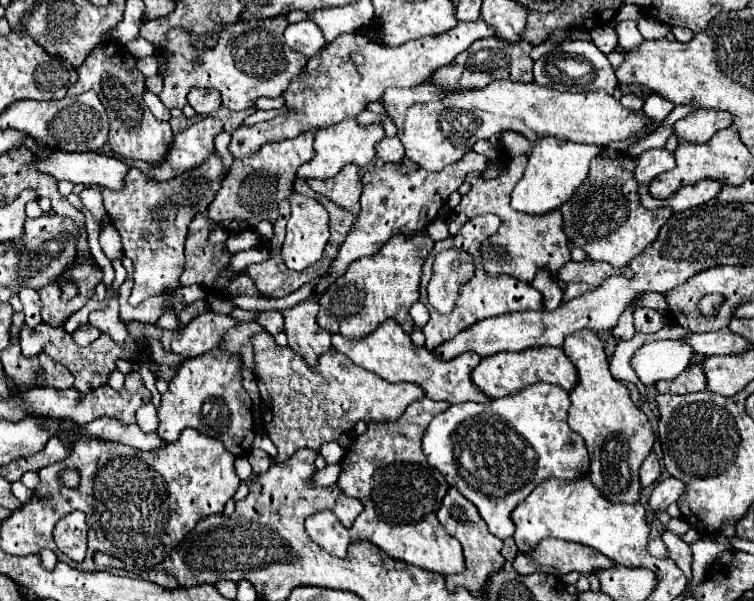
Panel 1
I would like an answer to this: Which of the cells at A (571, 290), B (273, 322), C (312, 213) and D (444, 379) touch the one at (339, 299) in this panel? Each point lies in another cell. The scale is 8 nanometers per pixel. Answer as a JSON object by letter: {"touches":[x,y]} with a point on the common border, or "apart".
{"A":"apart","B":"apart","C":"apart","D":{"touches":[373,330]}}

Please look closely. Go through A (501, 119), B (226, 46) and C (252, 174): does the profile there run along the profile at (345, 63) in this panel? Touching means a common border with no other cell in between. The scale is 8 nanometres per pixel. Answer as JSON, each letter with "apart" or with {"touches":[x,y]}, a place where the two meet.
{"A":{"touches":[401,88]},"B":{"touches":[292,77]},"C":{"touches":[273,142]}}

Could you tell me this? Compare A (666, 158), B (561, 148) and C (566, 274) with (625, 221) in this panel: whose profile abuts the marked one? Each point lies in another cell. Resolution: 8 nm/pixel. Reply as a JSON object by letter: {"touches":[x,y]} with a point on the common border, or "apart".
{"A":{"touches":[633,171]},"B":{"touches":[582,181]},"C":{"touches":[606,262]}}

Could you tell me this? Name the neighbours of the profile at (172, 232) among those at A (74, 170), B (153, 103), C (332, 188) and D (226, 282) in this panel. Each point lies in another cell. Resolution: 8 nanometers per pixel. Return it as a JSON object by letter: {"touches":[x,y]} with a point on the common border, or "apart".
{"A":{"touches":[120,185]},"B":"apart","C":"apart","D":{"touches":[184,245]}}

